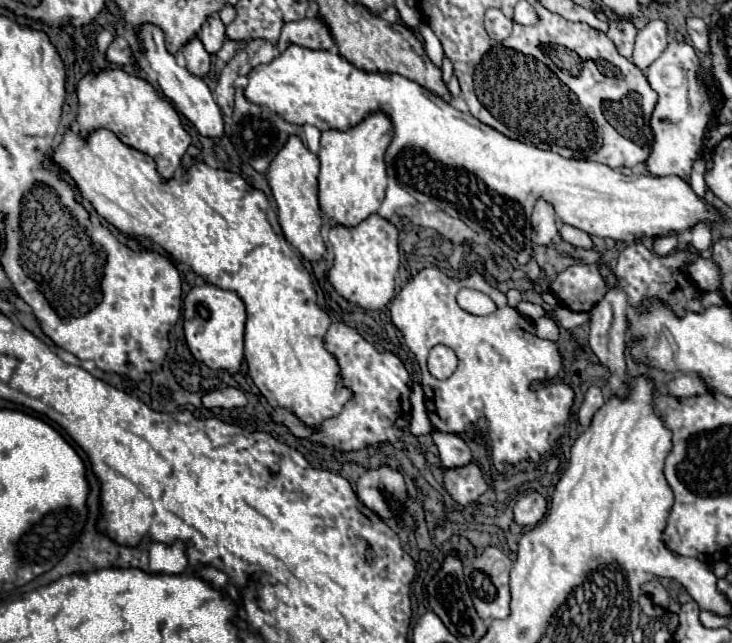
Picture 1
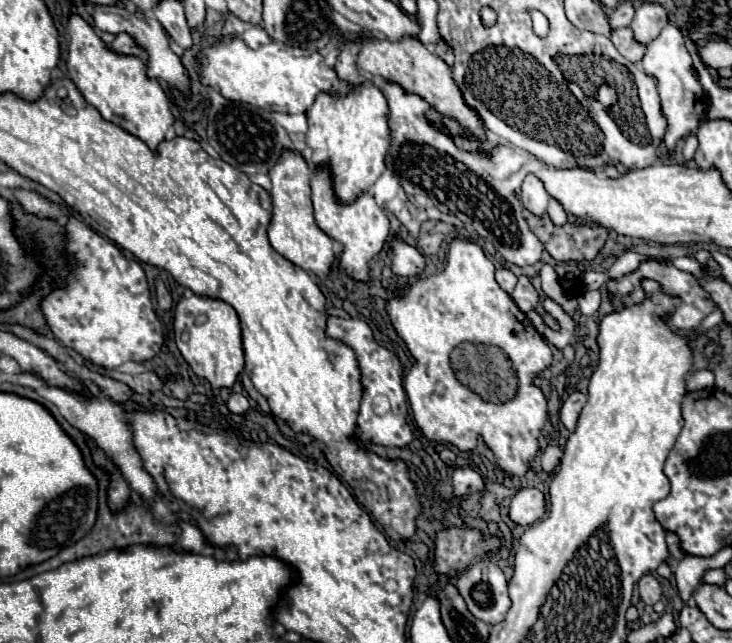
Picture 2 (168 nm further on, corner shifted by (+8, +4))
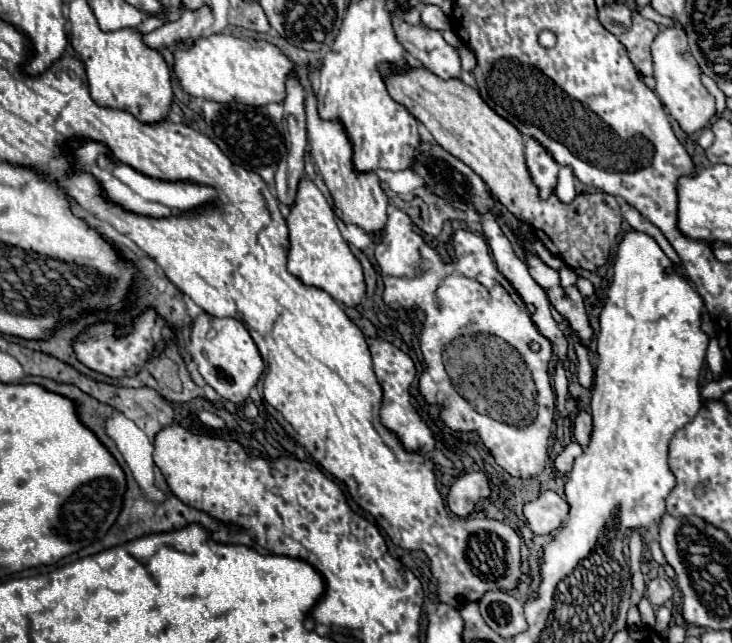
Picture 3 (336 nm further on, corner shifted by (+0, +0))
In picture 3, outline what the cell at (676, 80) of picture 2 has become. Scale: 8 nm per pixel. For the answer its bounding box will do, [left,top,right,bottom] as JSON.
[652,27,716,135]

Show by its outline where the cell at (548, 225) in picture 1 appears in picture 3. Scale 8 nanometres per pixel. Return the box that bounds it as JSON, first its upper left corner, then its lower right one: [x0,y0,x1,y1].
[526,137,560,197]

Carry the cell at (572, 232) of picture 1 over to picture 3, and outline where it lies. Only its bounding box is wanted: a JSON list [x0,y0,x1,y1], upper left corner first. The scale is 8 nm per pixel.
[556,165,576,203]

